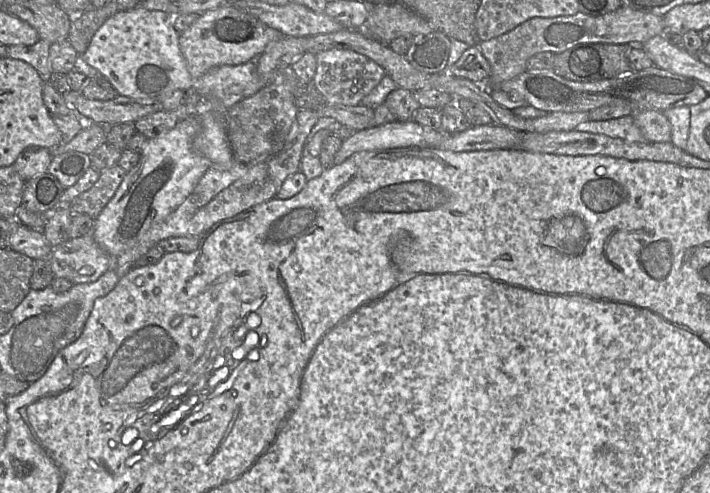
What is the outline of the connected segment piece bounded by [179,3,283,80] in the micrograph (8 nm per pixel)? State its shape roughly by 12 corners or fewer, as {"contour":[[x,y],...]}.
{"contour":[[230,3],[180,33],[193,80],[255,61],[282,33]]}

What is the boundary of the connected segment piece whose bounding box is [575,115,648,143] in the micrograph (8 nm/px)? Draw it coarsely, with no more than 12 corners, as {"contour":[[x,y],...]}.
{"contour":[[634,115],[580,123],[575,130],[648,142]]}

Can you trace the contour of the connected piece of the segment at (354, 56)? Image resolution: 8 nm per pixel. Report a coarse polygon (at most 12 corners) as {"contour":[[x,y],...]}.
{"contour":[[350,49],[316,54],[326,104],[357,106],[386,75]]}

